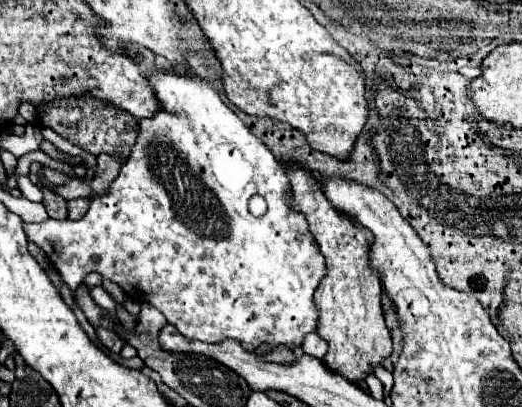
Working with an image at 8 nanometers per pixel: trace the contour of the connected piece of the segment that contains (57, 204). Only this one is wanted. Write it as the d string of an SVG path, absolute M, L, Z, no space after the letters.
M44 190L42 204L44 204L44 208L46 208L46 212L48 212L50 218L54 218L54 220L64 220L64 218L68 218L66 200L60 198L58 194L54 194L54 192L50 192L50 190Z

